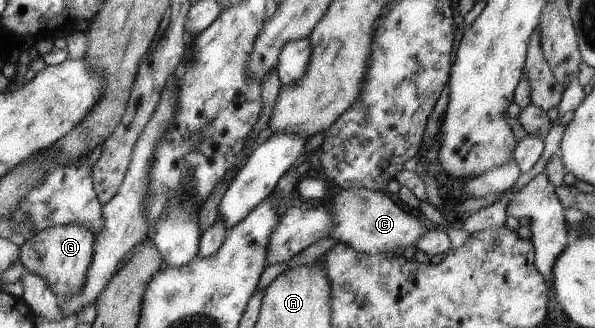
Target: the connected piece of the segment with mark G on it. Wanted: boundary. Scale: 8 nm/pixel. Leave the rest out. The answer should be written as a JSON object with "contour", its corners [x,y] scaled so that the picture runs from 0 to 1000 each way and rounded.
{"contour":[[[133,683],[87,689],[62,707],[55,726],[40,738],[34,753],[34,796],[45,832],[76,848],[82,884],[104,924],[108,909],[123,909],[123,896],[136,896],[136,884],[141,881],[143,857],[148,854],[148,820],[153,817],[155,784],[160,780],[160,738],[161,716],[143,689],[133,689]]]}

